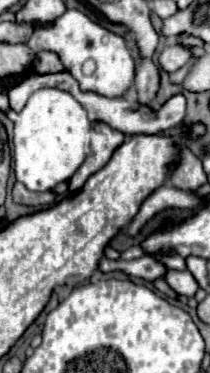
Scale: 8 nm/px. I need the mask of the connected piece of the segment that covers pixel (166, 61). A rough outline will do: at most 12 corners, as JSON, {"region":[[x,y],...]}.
{"region":[[168,44],[160,54],[166,72],[176,72],[192,58],[184,44]]}

